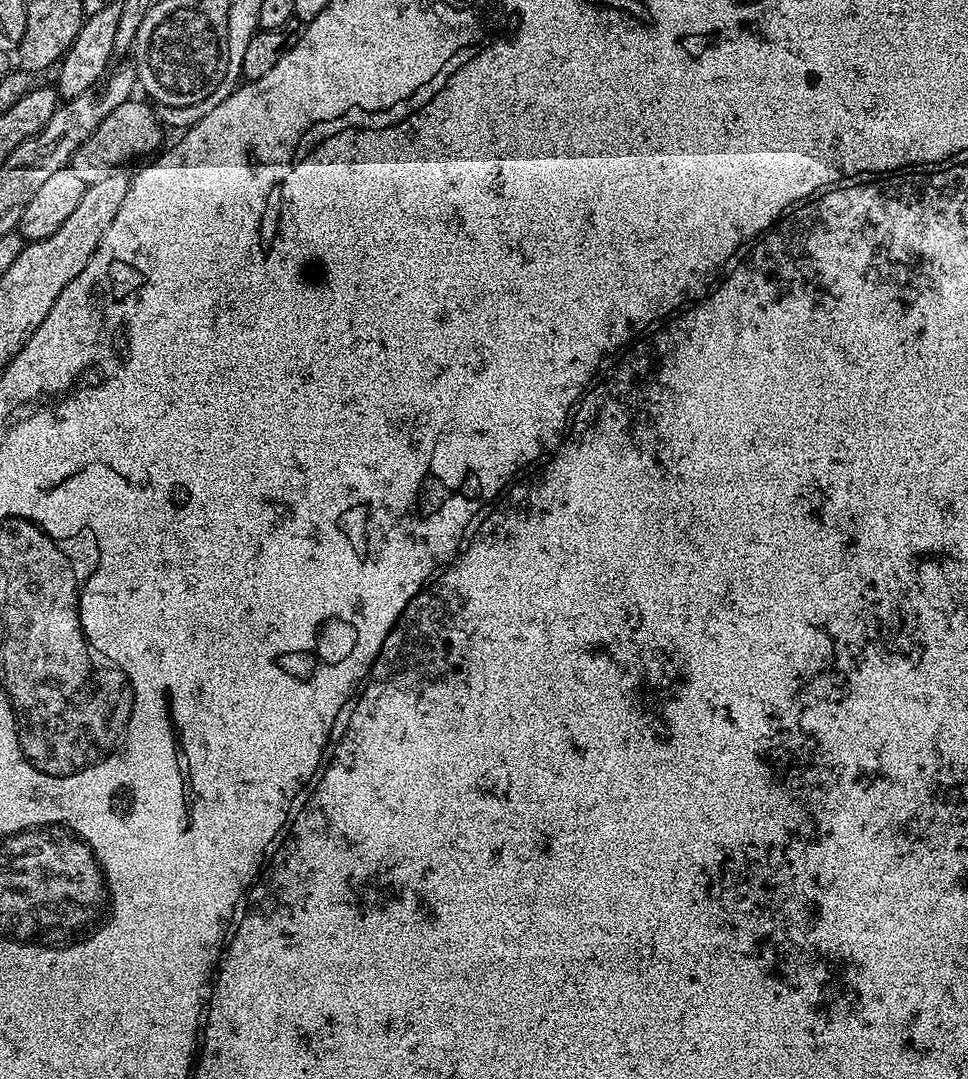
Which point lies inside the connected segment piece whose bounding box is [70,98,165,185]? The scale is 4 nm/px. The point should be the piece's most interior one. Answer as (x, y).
(133, 130)

